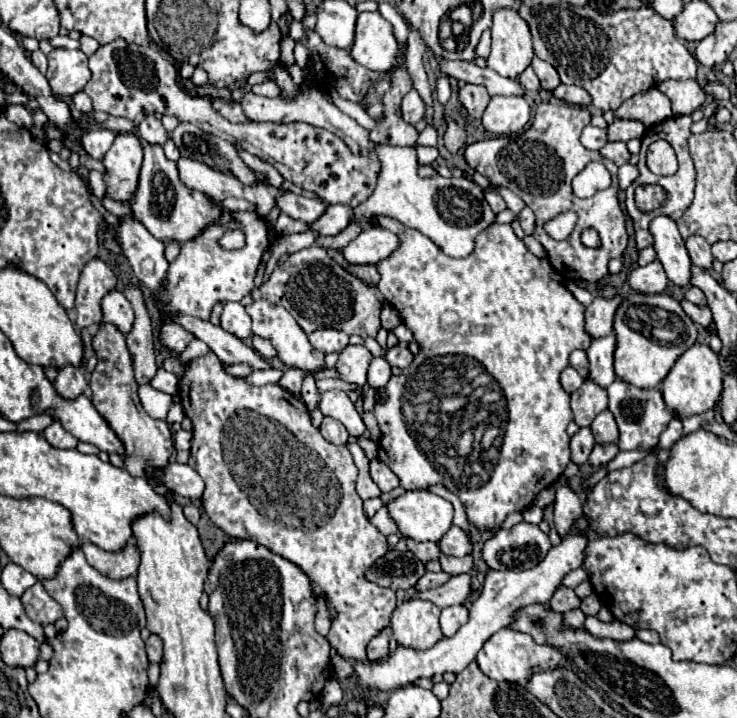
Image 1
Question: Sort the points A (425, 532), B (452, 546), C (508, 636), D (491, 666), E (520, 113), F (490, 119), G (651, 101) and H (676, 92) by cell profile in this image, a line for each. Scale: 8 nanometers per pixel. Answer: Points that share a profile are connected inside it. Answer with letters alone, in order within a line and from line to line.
A
B
C D
E F
G
H

